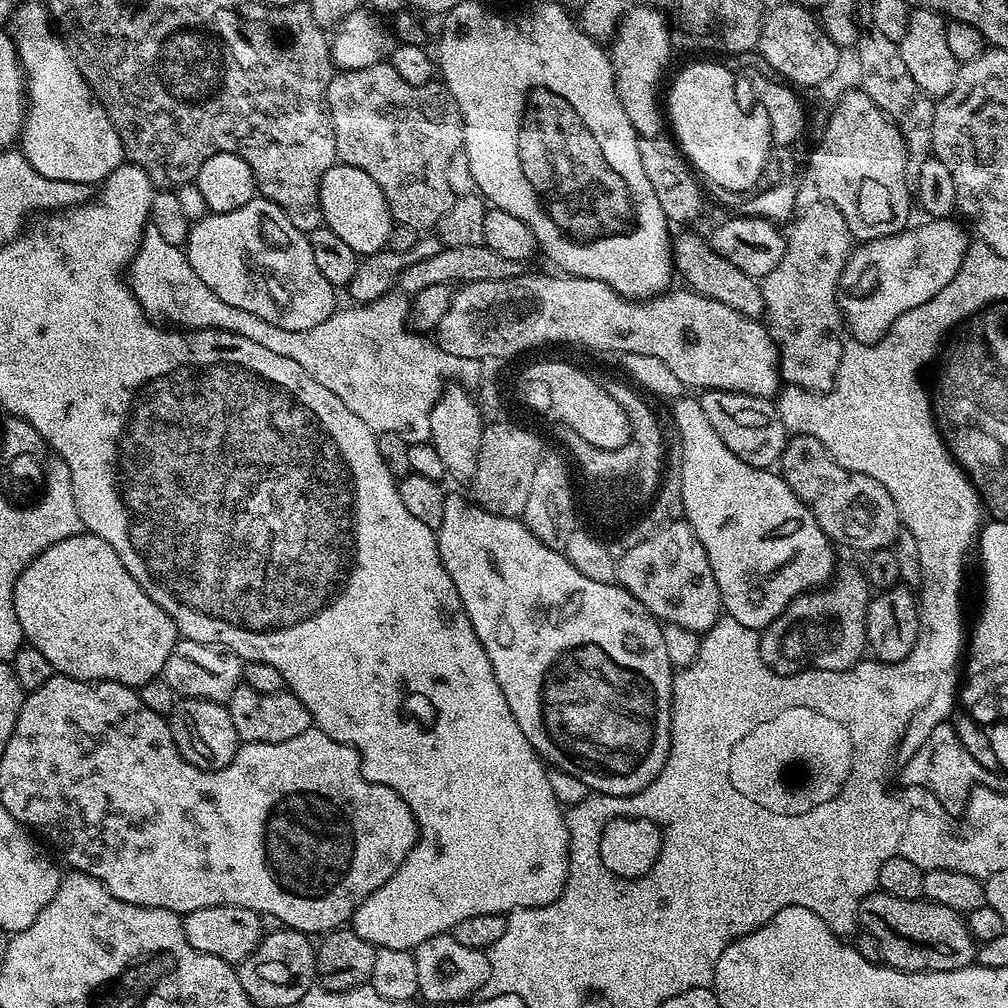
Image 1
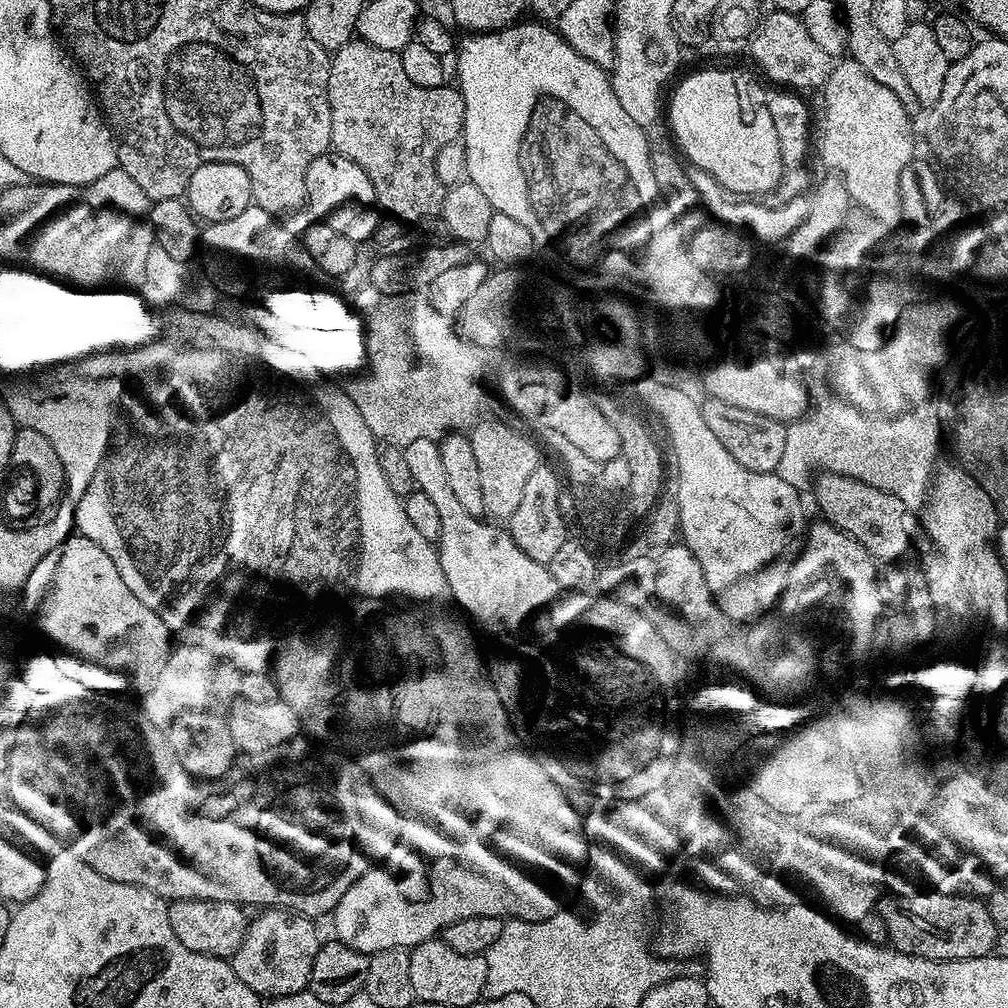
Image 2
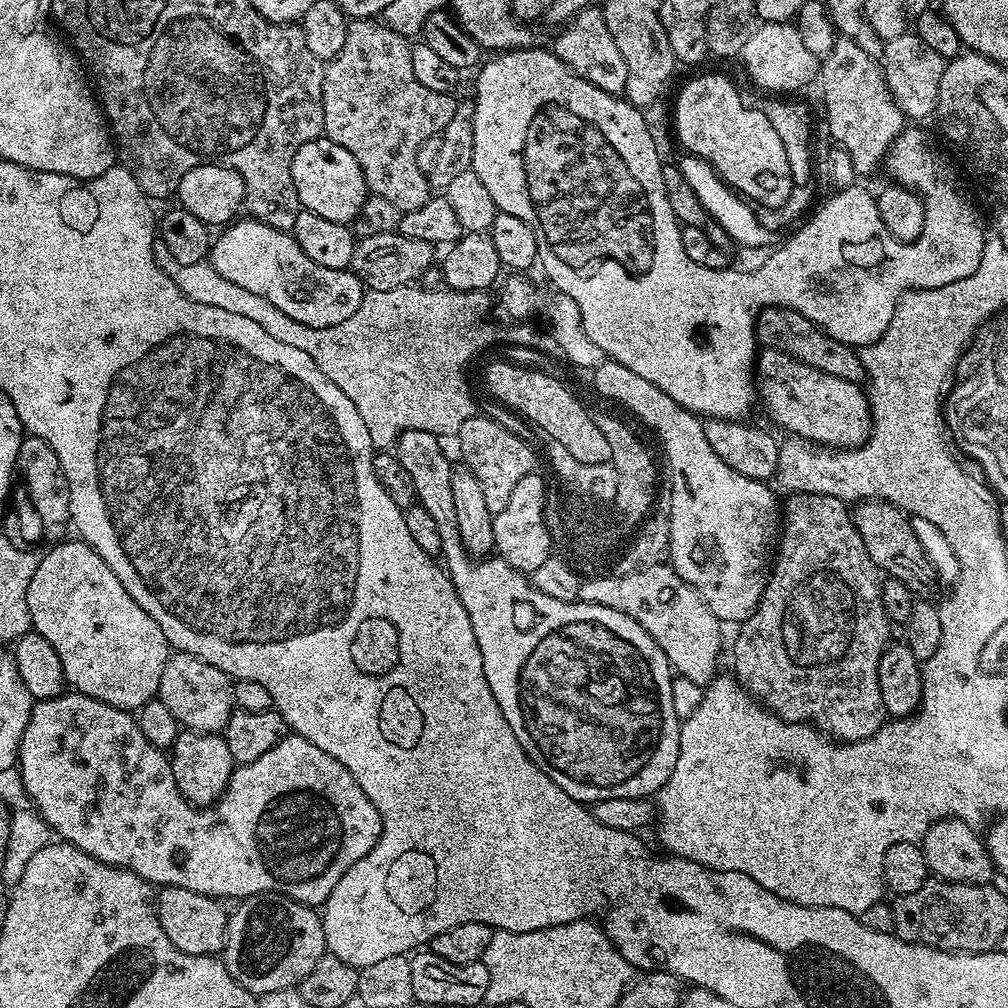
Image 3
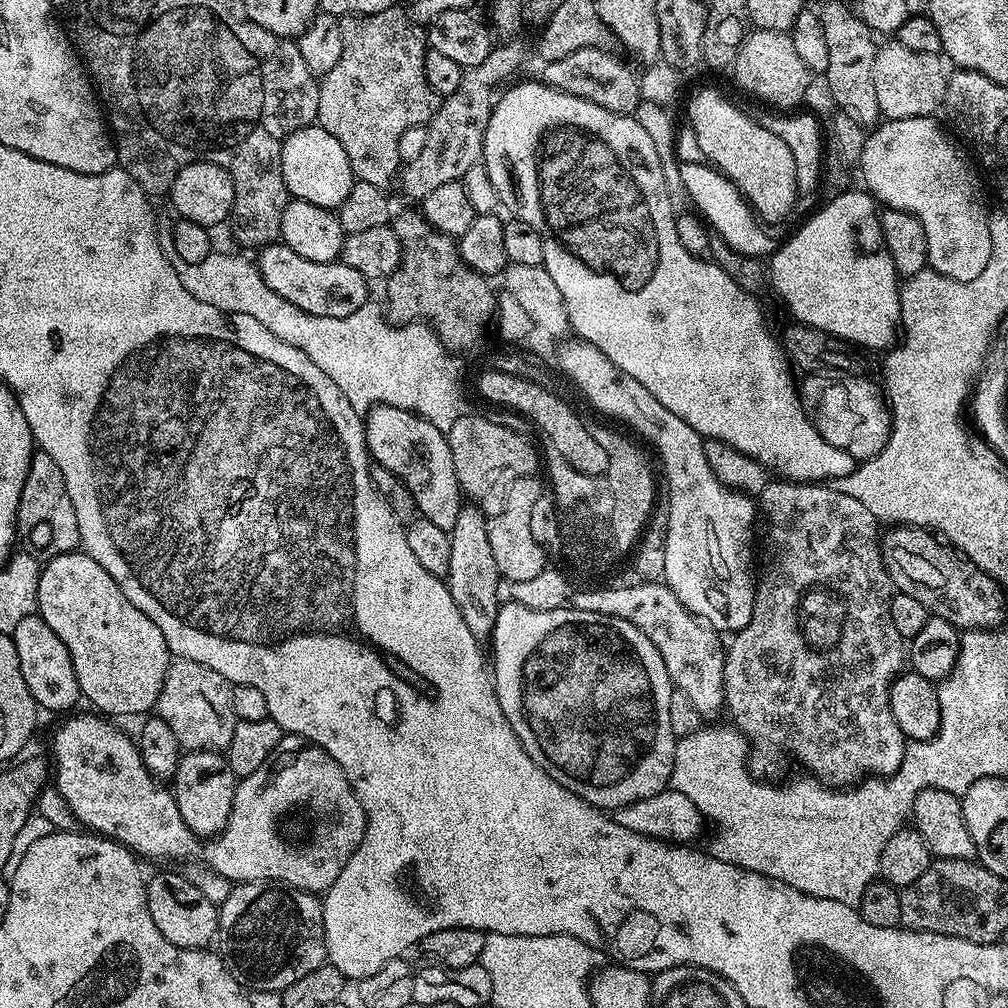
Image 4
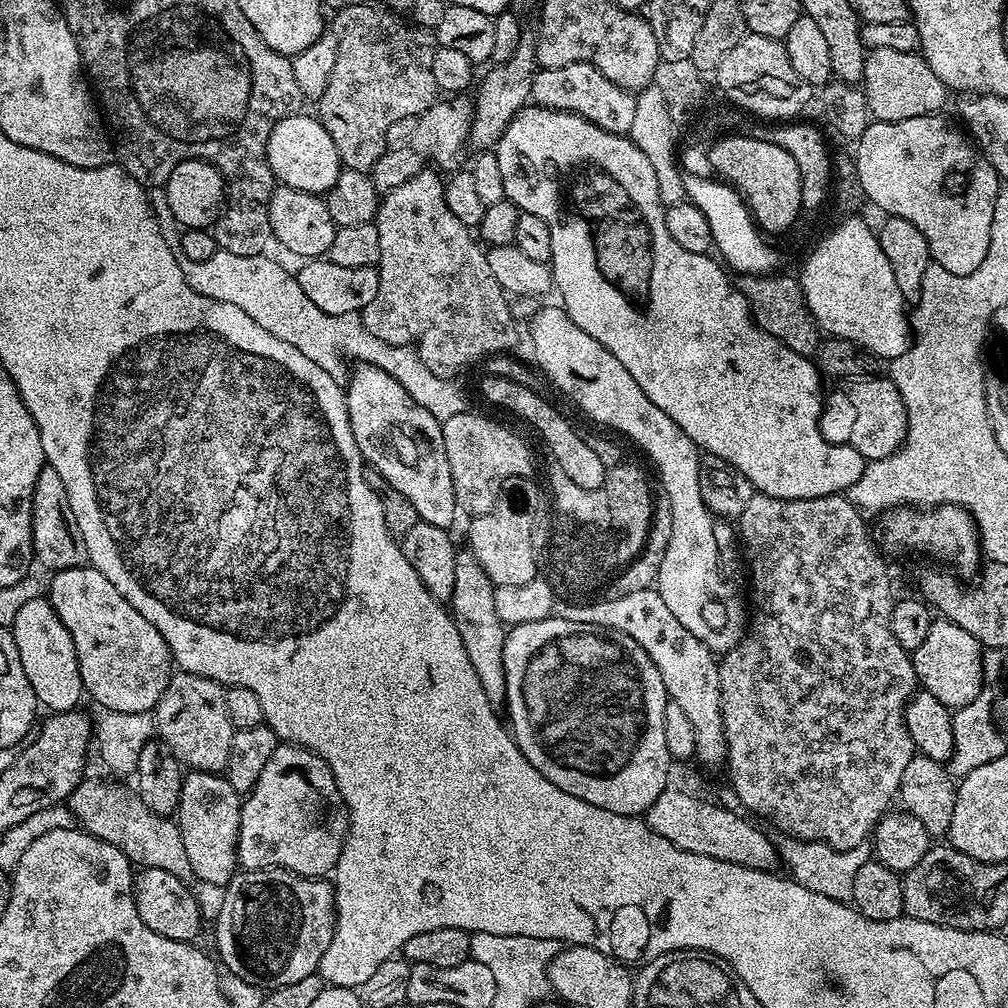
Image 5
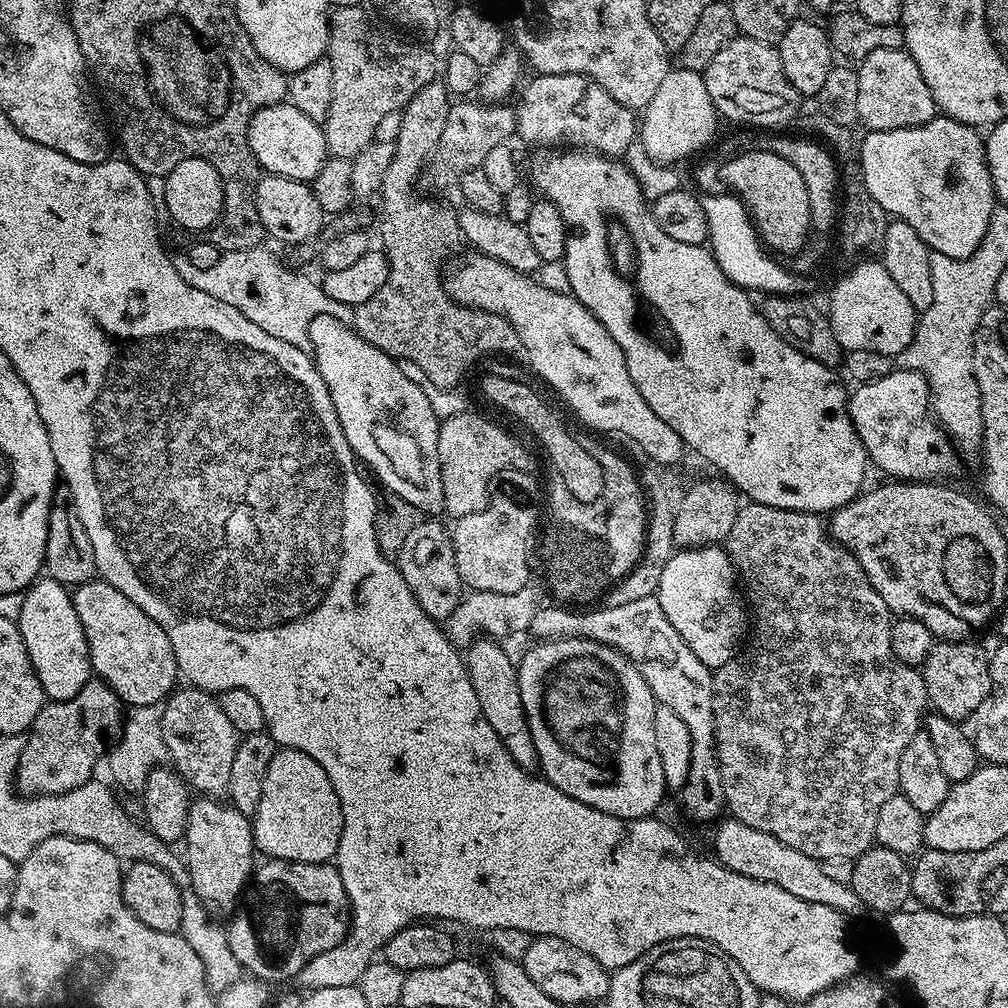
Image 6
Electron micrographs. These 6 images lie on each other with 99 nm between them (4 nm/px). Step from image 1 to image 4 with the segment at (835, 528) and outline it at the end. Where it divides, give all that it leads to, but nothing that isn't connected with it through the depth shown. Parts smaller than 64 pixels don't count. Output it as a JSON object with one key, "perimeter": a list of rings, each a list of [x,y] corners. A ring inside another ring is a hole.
{"perimeter":[[[901,523],[899,527],[890,529],[888,533],[885,531],[880,538],[880,557],[884,560],[884,569],[888,572],[892,587],[896,592],[910,594],[910,598],[914,598],[918,602],[922,602],[922,606],[926,606],[929,614],[950,622],[957,630],[973,628],[987,630],[1001,627],[1005,623],[1005,589],[993,576],[982,571],[975,564],[957,558],[929,529],[913,528],[912,525],[906,523]]]}

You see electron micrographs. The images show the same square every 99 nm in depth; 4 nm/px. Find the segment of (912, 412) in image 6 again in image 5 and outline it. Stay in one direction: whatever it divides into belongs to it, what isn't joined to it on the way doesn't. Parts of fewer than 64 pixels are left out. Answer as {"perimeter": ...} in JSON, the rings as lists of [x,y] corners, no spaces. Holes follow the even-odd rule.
{"perimeter":[[[856,378],[845,388],[836,388],[827,393],[826,408],[832,411],[836,424],[842,431],[848,432],[846,443],[858,454],[862,454],[865,461],[881,460],[896,451],[904,443],[904,436],[908,432],[906,406],[902,402],[902,394],[892,385],[891,379],[884,378]]]}

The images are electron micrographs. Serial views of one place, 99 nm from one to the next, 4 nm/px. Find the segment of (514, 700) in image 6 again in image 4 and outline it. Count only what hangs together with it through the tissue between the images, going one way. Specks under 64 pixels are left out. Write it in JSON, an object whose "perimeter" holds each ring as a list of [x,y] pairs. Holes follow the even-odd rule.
{"perimeter":[[[468,502],[457,511],[454,526],[448,533],[450,538],[450,570],[446,583],[450,590],[450,598],[454,598],[454,606],[462,614],[462,622],[470,628],[470,634],[476,641],[484,642],[491,637],[494,622],[502,603],[502,577],[498,570],[498,562],[494,562],[494,553],[490,550],[488,534],[489,517],[481,508]]]}

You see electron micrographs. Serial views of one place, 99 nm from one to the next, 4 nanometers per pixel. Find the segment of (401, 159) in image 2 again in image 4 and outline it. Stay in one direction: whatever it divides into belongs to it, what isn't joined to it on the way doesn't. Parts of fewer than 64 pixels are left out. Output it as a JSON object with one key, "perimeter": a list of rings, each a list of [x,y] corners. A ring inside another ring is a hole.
{"perimeter":[[[387,8],[365,16],[341,16],[342,58],[338,58],[338,66],[334,66],[334,70],[319,81],[316,115],[319,127],[325,128],[334,134],[334,138],[338,138],[338,142],[342,142],[342,150],[346,150],[346,158],[350,158],[352,174],[357,181],[368,182],[383,190],[390,189],[392,180],[394,184],[401,171],[398,138],[402,138],[410,126],[427,125],[442,101],[430,82],[426,82],[424,56],[429,46],[425,25],[414,22],[402,8]]]}

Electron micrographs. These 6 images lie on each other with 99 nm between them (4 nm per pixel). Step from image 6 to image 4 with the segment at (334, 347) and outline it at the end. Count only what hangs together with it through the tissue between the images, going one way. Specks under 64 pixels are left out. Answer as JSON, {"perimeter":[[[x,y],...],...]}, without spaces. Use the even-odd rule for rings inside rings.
{"perimeter":[[[378,404],[367,413],[364,442],[368,446],[369,457],[375,463],[386,466],[386,470],[404,480],[410,494],[414,494],[417,513],[441,530],[451,532],[458,511],[456,496],[460,492],[460,483],[454,474],[447,435],[415,412]]]}

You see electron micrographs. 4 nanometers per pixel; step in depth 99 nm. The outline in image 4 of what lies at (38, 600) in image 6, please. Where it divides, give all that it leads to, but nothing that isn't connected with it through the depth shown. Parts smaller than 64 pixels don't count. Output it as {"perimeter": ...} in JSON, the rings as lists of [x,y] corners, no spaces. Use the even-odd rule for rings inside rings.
{"perimeter":[[[38,614],[22,618],[22,622],[14,626],[10,635],[14,650],[18,650],[18,666],[22,670],[26,690],[30,690],[37,709],[64,712],[60,714],[71,713],[75,709],[72,707],[78,702],[81,703],[82,697],[74,666],[70,662],[70,654],[66,646],[62,646],[62,638],[58,638],[58,634],[54,634],[54,630],[50,630],[50,626],[46,626],[46,622]]]}

